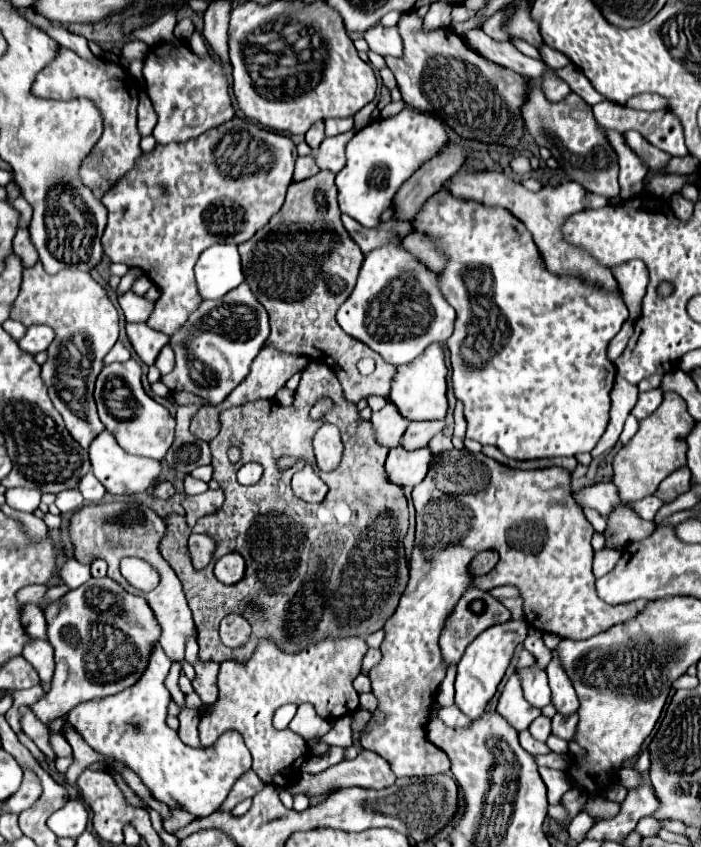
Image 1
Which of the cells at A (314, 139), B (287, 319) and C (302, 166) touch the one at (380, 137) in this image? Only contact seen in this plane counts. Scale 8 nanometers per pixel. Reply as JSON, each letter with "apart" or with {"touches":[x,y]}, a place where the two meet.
{"A":"apart","B":{"touches":[336,194]},"C":"apart"}

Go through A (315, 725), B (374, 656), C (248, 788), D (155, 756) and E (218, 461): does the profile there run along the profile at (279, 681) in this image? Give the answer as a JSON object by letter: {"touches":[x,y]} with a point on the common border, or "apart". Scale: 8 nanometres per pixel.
{"A":{"touches":[315,710]},"B":{"touches":[362,660]},"C":{"touches":[258,776]},"D":{"touches":[227,731]},"E":{"touches":[289,651]}}

